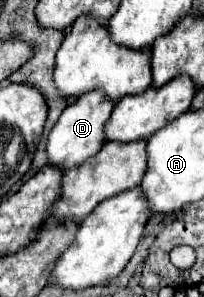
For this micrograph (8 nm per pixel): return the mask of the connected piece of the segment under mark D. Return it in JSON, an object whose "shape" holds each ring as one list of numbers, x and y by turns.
{"shape":[[91,90,89,94,83,94,81,98,77,98,75,102,71,102,63,114,59,116,57,124,53,126,49,140,47,140,47,156,49,162,47,164,55,164,61,166,65,170,79,166,83,160,95,156,105,140,105,122,109,120,111,112,115,108,115,102,109,100,105,94,101,94,101,90]]}

